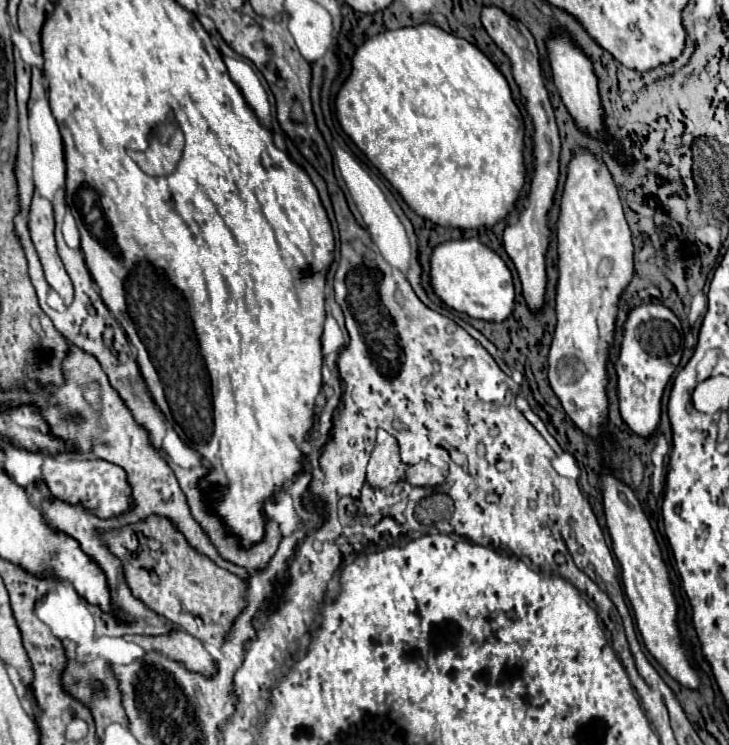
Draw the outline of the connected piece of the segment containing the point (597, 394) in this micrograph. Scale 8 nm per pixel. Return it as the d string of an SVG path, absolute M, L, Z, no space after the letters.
M588 150L574 152L568 162L568 176L564 184L564 192L560 198L560 214L556 222L556 238L558 238L558 282L556 282L556 334L552 340L550 356L548 356L548 380L562 402L562 408L570 416L570 420L592 438L602 434L602 422L608 412L606 398L606 356L608 346L614 338L614 320L618 310L620 292L632 280L634 264L632 264L632 240L630 228L626 224L622 204L618 198L618 188L608 172L606 164L598 160Z

